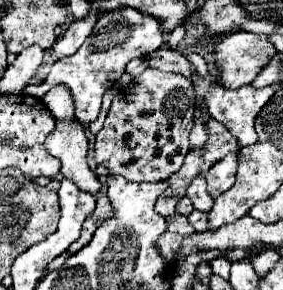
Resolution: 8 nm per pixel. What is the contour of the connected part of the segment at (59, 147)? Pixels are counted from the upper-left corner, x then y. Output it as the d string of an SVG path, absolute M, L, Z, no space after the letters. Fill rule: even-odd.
M79 121L57 123L53 135L45 141L49 153L61 161L61 175L73 181L81 191L97 195L101 183L87 163L87 137Z

